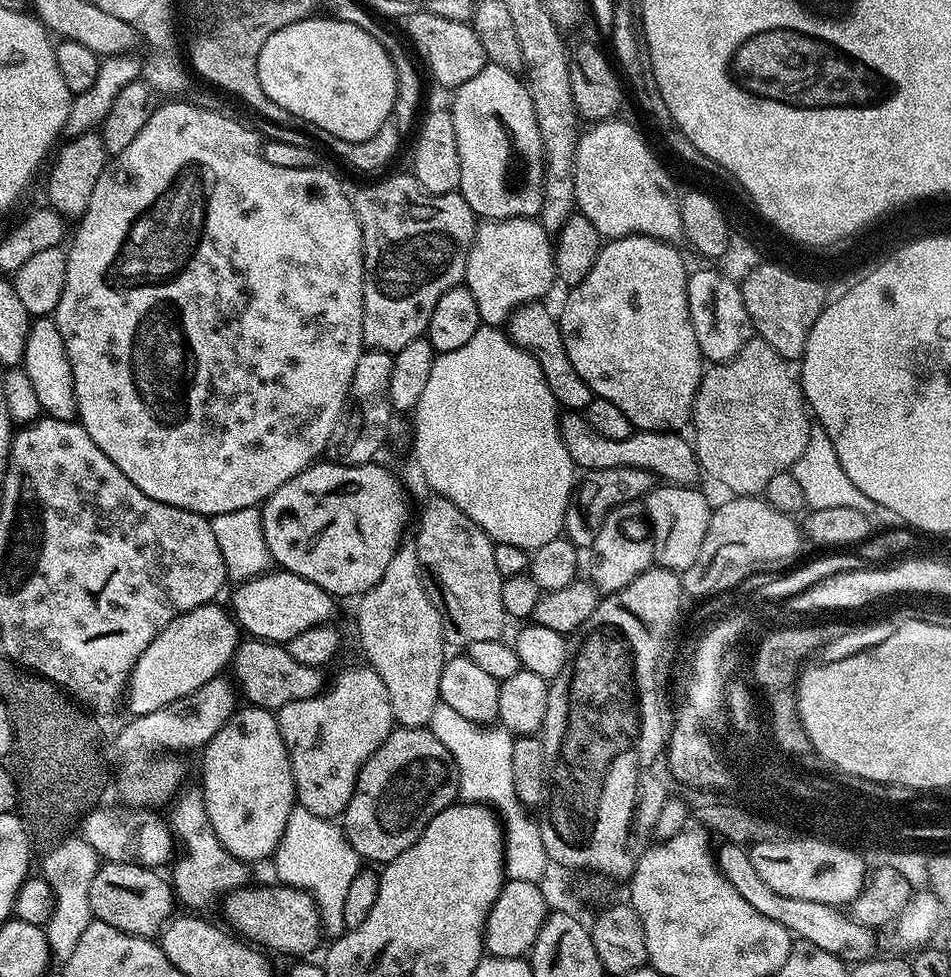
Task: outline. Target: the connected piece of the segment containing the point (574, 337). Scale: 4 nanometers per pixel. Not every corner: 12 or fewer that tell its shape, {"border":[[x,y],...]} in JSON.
{"border":[[618,236],[558,309],[593,397],[691,421],[706,367],[675,243]]}

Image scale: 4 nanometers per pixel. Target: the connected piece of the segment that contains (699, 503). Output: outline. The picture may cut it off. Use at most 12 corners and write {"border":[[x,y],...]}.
{"border":[[699,487],[646,497],[654,561],[682,574],[698,559],[713,505]]}

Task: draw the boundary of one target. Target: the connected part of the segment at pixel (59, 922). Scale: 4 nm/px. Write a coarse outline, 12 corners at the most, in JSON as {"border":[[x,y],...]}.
{"border":[[80,834],[44,856],[56,896],[48,947],[66,958],[94,919],[90,882],[102,860]]}

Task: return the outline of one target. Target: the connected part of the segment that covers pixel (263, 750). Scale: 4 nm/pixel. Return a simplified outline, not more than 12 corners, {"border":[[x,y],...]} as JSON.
{"border":[[275,715],[204,745],[204,805],[234,858],[267,861],[297,806]]}

